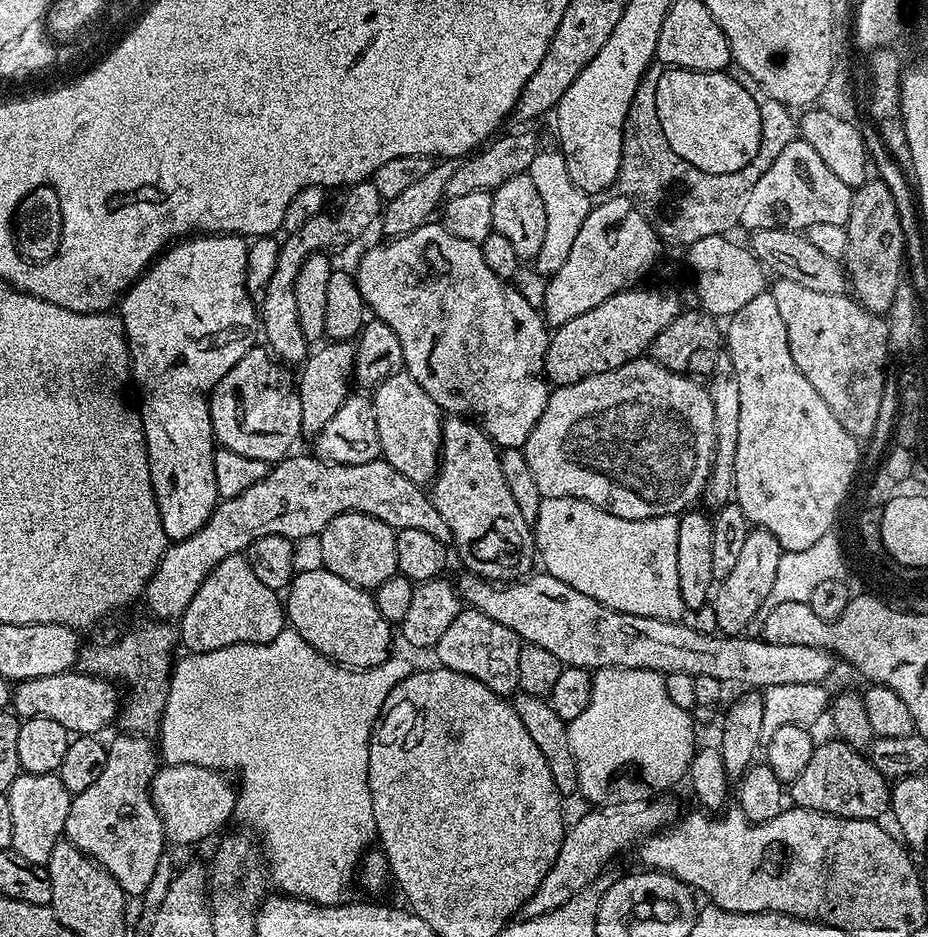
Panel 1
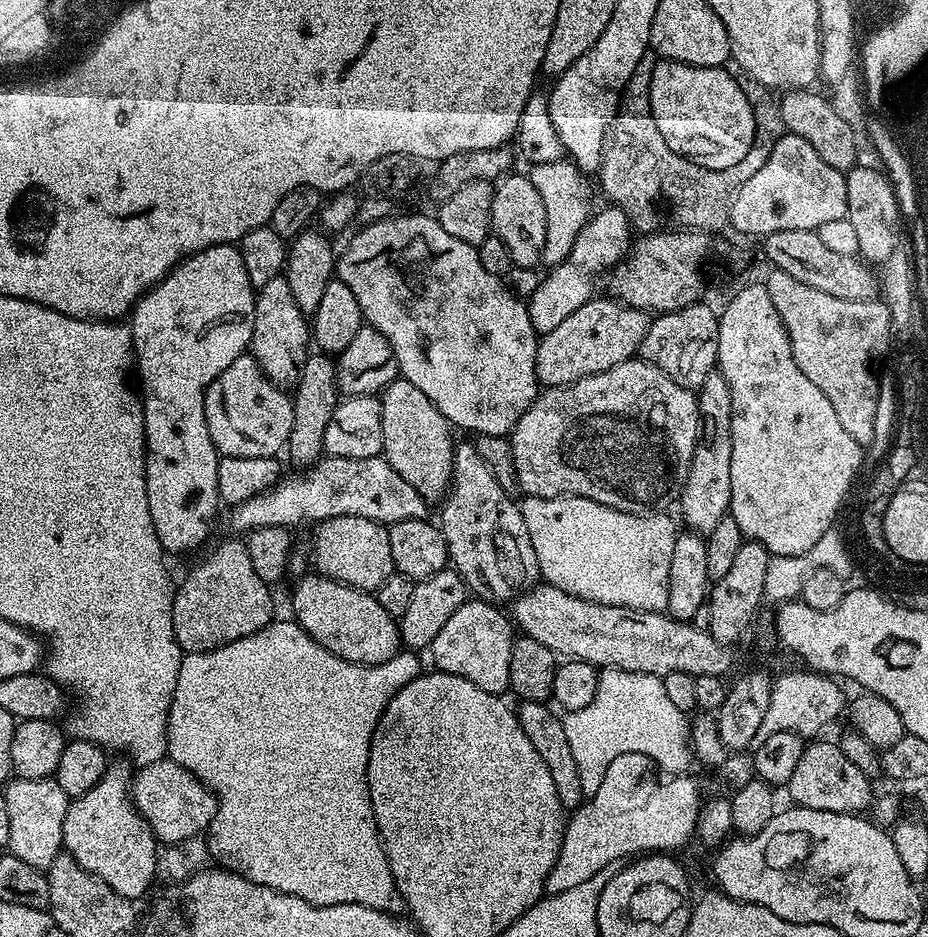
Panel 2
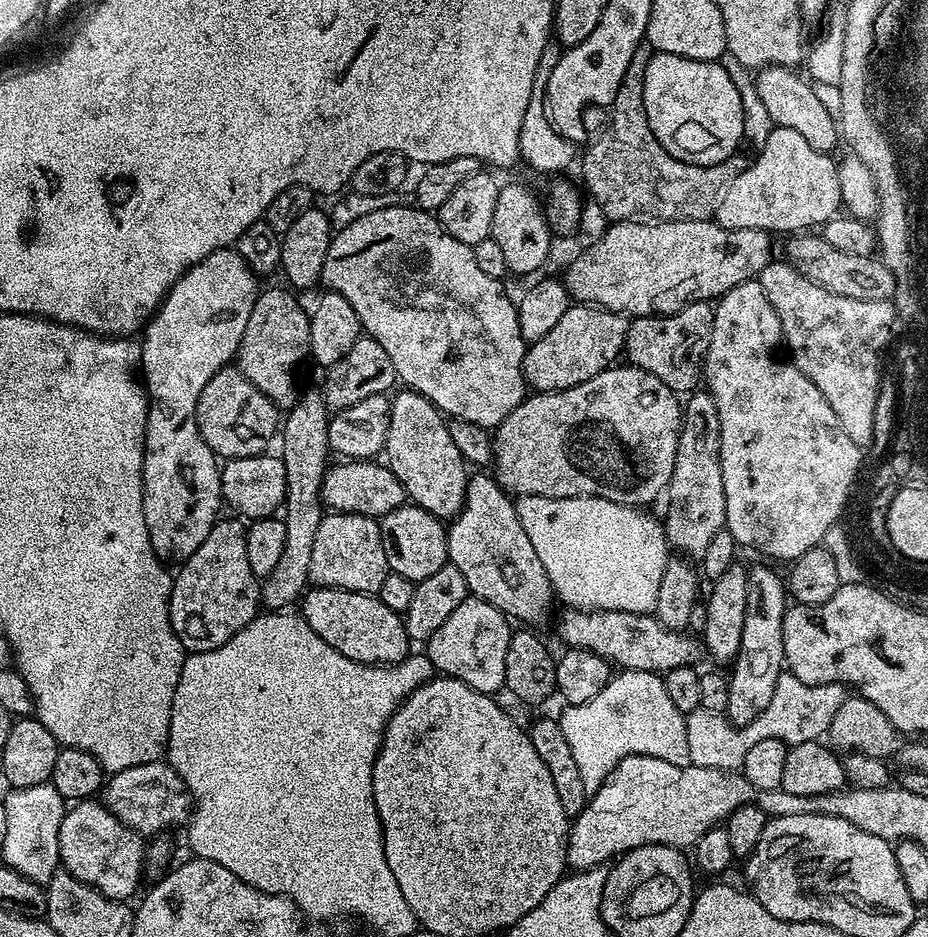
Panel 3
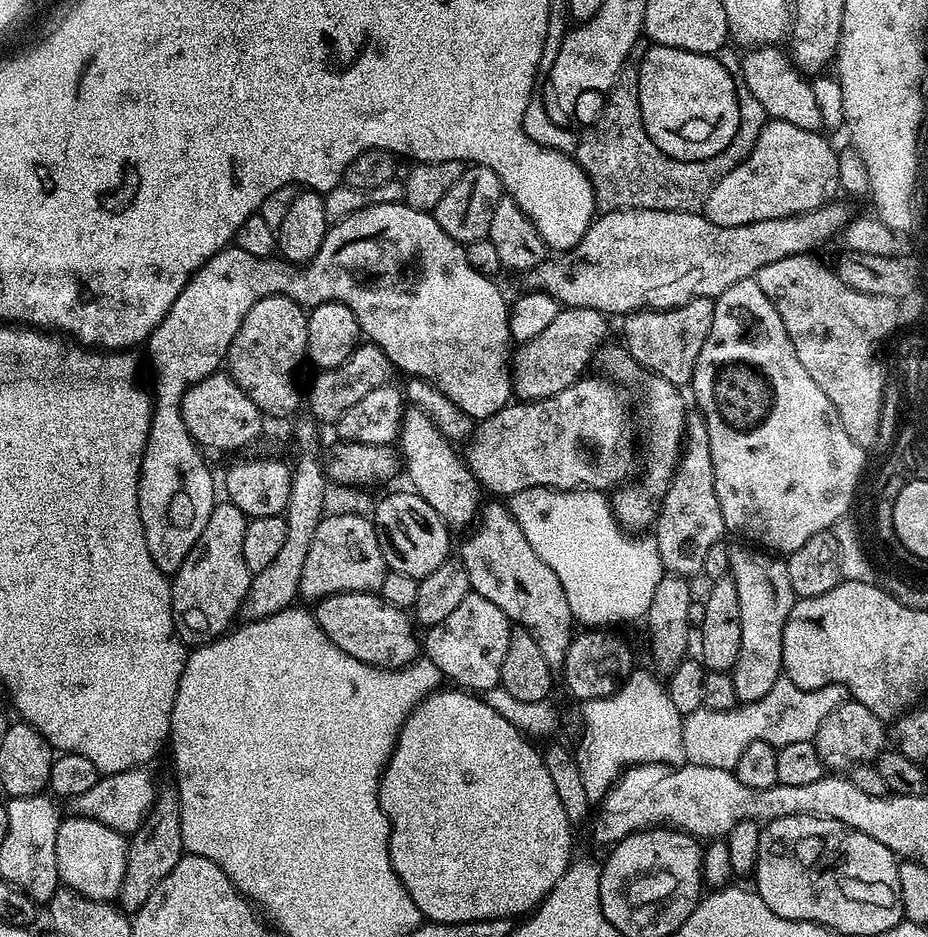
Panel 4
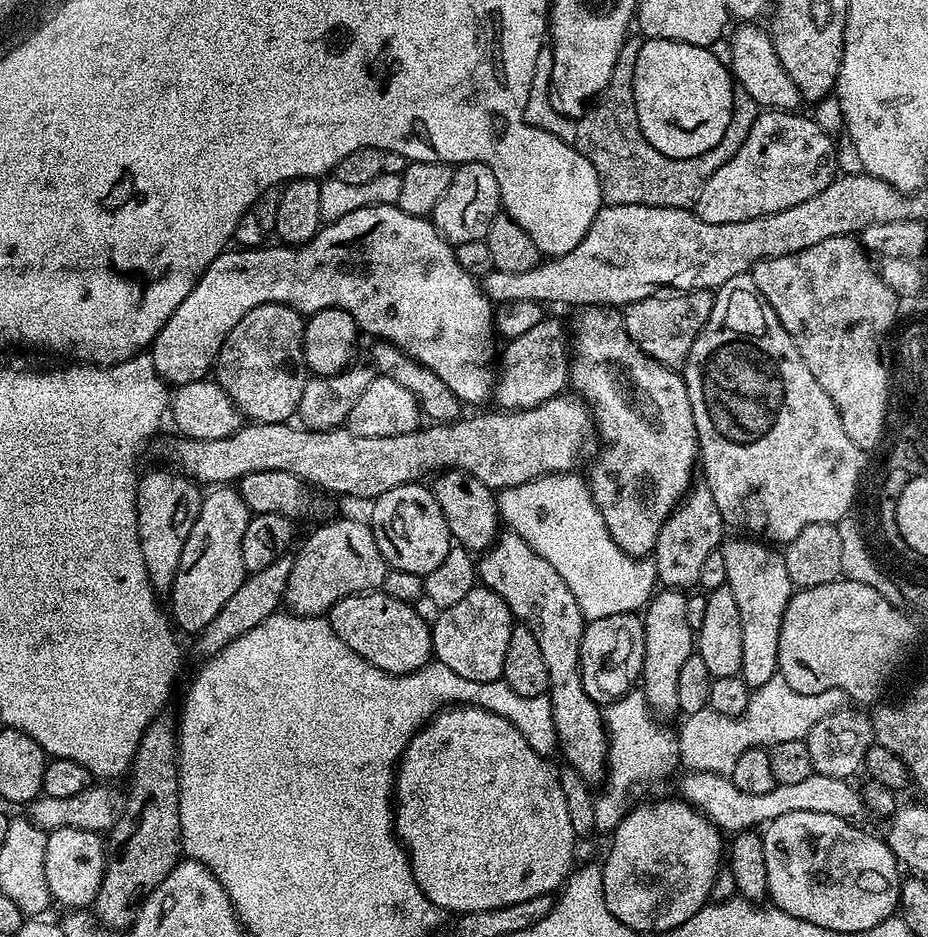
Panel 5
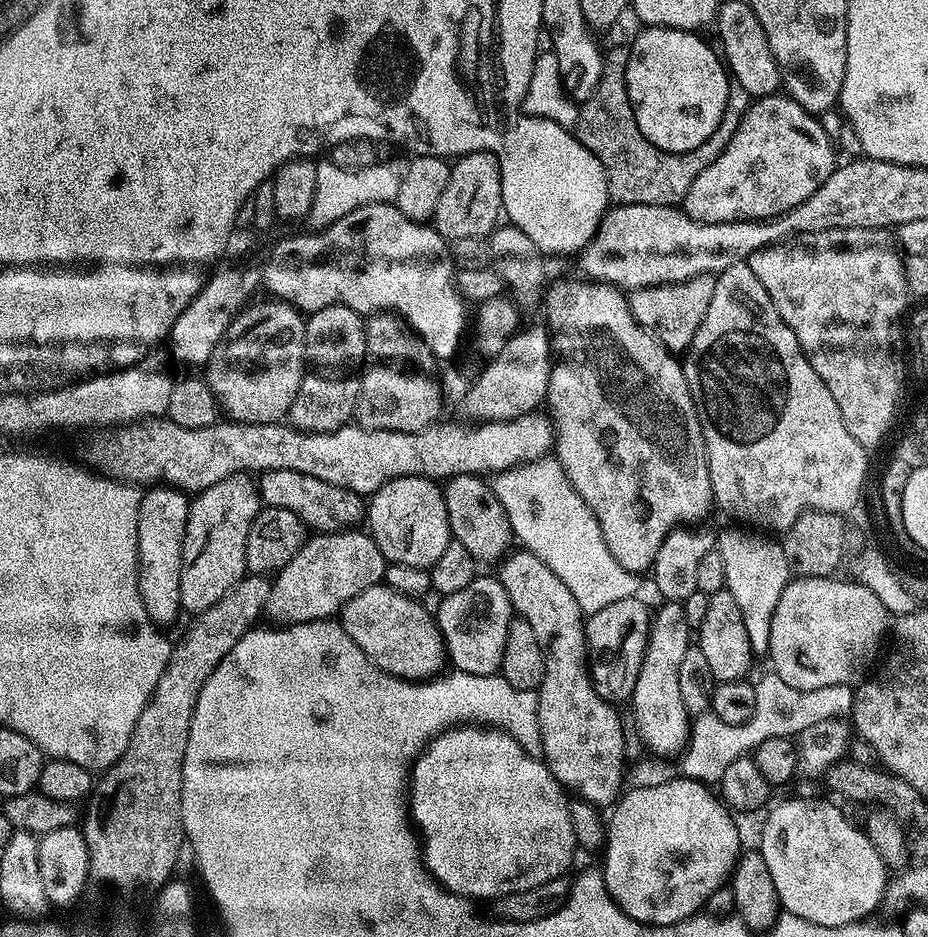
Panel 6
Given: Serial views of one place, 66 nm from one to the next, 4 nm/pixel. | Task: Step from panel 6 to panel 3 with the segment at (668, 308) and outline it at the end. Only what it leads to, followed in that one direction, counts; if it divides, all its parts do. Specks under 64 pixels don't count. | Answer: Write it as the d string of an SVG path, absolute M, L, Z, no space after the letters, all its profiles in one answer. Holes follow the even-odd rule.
M708 302L690 303L676 313L668 315L637 316L629 323L624 352L627 363L633 368L641 368L666 382L673 392L688 394L701 383L704 370L704 359L710 350L710 338L714 334L714 318L716 317L713 305Z

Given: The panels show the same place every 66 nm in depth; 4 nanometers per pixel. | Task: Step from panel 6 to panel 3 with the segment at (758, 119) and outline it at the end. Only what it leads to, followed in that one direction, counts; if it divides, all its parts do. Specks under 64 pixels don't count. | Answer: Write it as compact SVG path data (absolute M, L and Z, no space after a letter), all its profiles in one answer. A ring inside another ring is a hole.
M773 127L770 138L766 138L756 156L756 160L754 158L748 168L742 170L742 174L738 174L734 182L730 182L714 217L717 224L734 230L747 230L752 227L771 234L800 234L805 230L819 229L841 211L837 161L827 152L814 150L814 146L810 146L810 142L802 138L802 134L795 130Z

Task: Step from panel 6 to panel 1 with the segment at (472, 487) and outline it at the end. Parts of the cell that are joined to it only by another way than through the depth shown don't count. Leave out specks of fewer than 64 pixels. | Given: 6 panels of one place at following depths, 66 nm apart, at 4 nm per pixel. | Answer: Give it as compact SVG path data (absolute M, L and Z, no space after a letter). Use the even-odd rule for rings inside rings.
M403 370L387 376L382 383L375 385L370 396L374 406L374 418L378 418L378 442L380 456L398 474L406 474L410 482L421 486L431 485L440 468L440 407Z

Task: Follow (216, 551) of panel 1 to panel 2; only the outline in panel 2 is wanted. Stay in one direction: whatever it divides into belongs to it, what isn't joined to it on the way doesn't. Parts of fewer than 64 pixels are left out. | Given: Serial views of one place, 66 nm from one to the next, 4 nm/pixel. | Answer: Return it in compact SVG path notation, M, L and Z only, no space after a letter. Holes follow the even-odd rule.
M325 455L303 469L302 474L296 475L300 476L285 475L262 494L231 509L232 524L240 534L266 526L289 530L300 523L315 526L322 520L339 516L370 518L385 526L407 520L427 520L430 516L429 501L424 500L422 494L418 494L418 490L414 490L414 486L410 486L410 482L406 482L406 478L402 478L402 474L398 474L383 455L370 458Z

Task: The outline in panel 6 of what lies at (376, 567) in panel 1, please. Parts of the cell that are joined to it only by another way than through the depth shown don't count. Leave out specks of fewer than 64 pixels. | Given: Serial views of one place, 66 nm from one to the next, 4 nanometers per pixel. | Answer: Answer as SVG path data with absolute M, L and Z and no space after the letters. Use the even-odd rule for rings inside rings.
M356 530L343 532L325 532L312 534L304 541L304 547L286 562L286 566L275 573L267 595L262 603L262 612L273 620L273 625L287 626L290 624L305 624L311 620L327 620L335 617L340 609L350 602L362 589L368 587L373 579L372 568L368 565L368 548Z

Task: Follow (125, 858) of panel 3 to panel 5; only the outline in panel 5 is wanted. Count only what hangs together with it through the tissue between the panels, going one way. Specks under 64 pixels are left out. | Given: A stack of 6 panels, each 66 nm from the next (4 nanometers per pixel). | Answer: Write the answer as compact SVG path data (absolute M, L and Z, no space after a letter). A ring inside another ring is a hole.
M59 828L48 833L44 855L44 877L48 893L53 901L68 910L84 910L92 903L104 877L106 855L105 837L99 832L87 832L81 828Z

